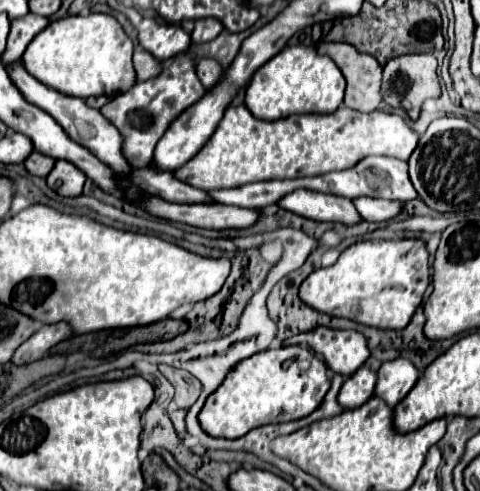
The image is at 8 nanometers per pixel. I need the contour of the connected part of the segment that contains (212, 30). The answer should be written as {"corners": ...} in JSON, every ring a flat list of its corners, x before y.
{"corners":[[198,19,194,23,194,31,192,31,192,41,194,43,206,43,212,41,220,35,220,31,224,29,224,25,218,19]]}

